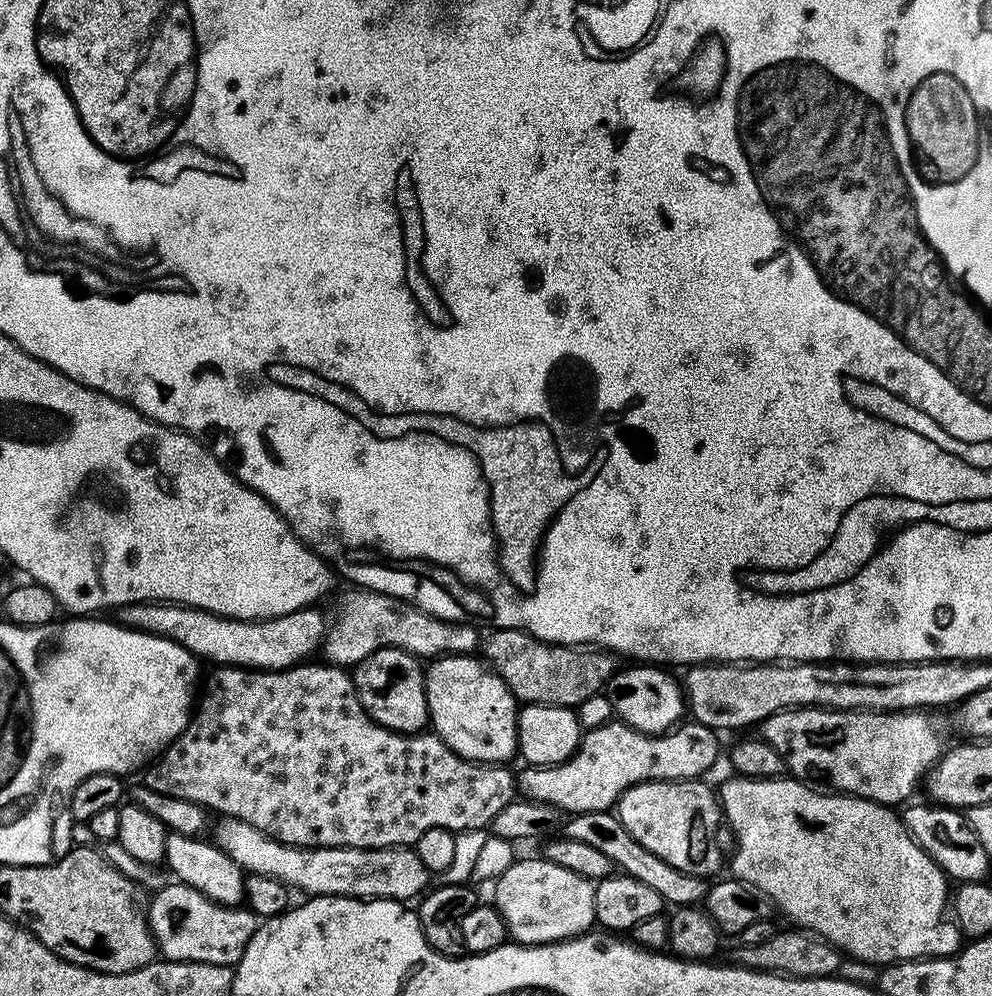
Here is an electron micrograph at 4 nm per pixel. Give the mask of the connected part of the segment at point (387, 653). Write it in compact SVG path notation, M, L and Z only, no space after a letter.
M379 648L354 668L356 693L368 717L375 724L401 734L420 734L429 727L425 675L421 661L401 648Z

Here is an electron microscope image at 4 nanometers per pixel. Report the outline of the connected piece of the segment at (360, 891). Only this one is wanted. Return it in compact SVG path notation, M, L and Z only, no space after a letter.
M233 816L227 818L217 819L216 824L216 838L214 838L214 844L220 848L221 851L239 866L243 868L245 873L254 876L268 876L272 880L280 880L282 883L287 884L289 889L296 890L301 888L302 891L308 892L309 897L313 896L345 896L351 900L398 900L401 902L412 902L412 900L421 895L429 887L428 879L430 879L430 873L426 866L422 866L422 858L418 858L418 854L411 847L405 846L402 848L295 848L293 844L280 844L276 840L272 840L268 836L263 836L260 831L254 826L250 826L246 822L242 822L238 818Z

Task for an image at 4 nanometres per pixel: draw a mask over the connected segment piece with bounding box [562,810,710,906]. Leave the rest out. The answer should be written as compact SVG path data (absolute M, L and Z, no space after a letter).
M615 811L577 812L563 821L563 828L563 835L567 839L586 842L586 846L594 846L594 850L598 850L598 854L606 854L606 858L610 858L621 873L638 878L638 882L658 890L665 905L696 906L707 897L710 884L705 877L678 870L670 866L670 862L662 862L658 854L650 854L650 850L646 850L646 846L642 846L642 842L638 842L638 838L634 838L630 830L626 830L626 826L622 826L620 817Z

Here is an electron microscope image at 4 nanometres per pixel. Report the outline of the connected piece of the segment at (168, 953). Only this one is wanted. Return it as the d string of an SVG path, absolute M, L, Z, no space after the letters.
M171 882L156 893L151 893L148 907L148 929L156 943L156 951L164 960L174 962L198 962L199 964L213 964L232 968L242 958L250 938L254 938L258 927L258 918L244 906L229 906L215 904L210 898L198 894L190 886L179 882Z

